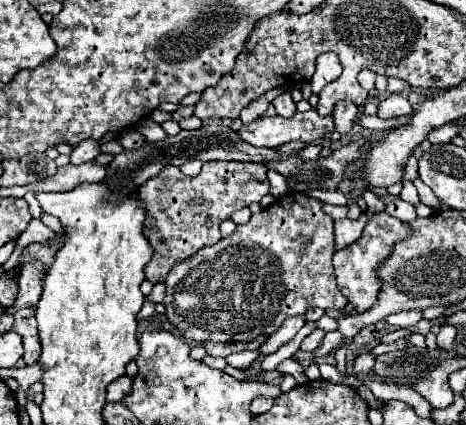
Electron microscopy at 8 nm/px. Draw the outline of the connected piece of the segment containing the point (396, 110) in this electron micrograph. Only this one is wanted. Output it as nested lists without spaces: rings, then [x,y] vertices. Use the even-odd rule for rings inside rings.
[[[389,95],[379,105],[379,111],[377,111],[377,115],[381,119],[395,119],[395,117],[401,117],[401,115],[411,115],[411,113],[413,113],[411,103],[401,95]]]

